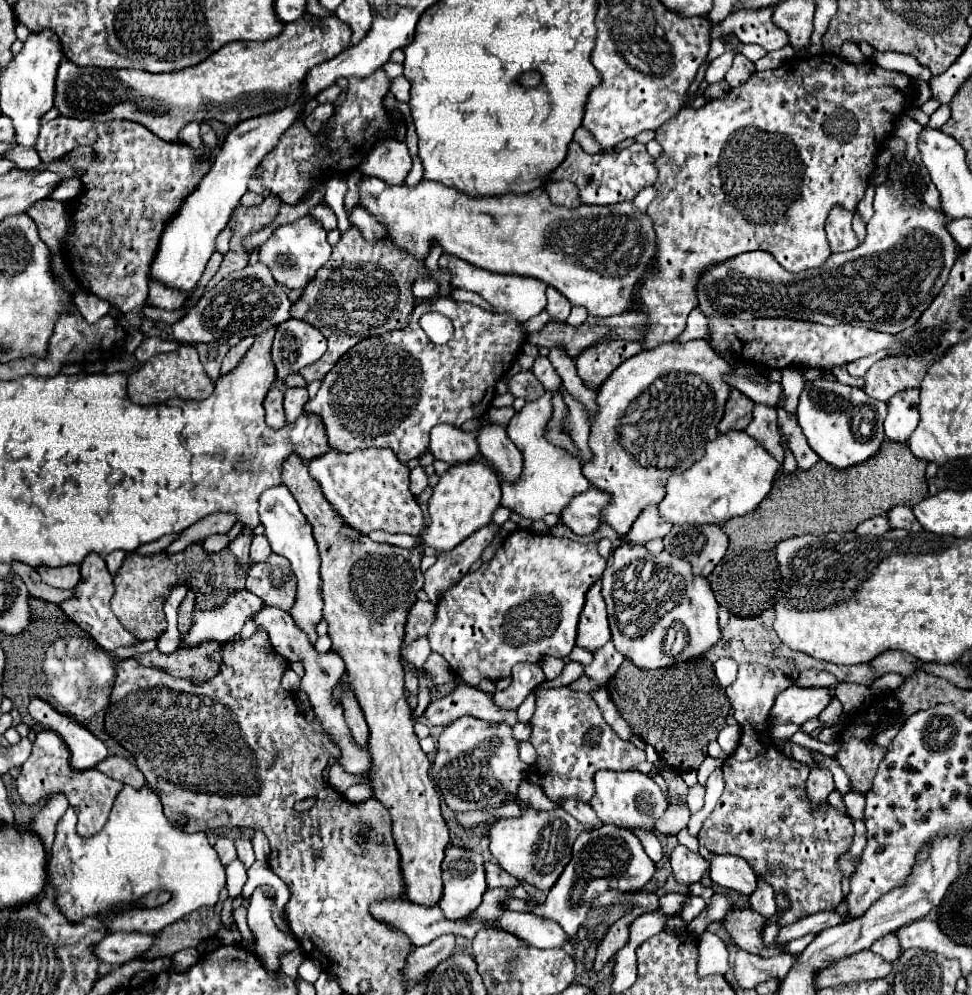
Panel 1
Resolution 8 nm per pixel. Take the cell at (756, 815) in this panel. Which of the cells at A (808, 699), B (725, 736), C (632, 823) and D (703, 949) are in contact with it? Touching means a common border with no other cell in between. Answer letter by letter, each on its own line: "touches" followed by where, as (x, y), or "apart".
A: touches (773, 703)
B: touches (739, 740)
C: apart
D: apart

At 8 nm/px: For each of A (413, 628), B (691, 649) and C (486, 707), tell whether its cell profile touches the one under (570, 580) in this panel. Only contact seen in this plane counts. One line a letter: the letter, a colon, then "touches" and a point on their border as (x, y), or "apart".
A: touches (434, 619)
B: touches (603, 570)
C: touches (467, 684)

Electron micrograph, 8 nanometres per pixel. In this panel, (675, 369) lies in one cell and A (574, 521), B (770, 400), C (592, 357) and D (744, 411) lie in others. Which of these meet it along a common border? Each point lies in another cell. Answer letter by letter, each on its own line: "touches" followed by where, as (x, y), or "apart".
A: touches (609, 500)
B: touches (739, 376)
C: touches (616, 368)
D: touches (724, 411)

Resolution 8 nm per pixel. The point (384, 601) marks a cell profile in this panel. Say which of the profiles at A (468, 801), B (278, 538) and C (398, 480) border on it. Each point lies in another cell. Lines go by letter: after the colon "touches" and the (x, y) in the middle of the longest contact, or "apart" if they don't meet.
A: touches (434, 783)
B: touches (313, 539)
C: touches (330, 503)

